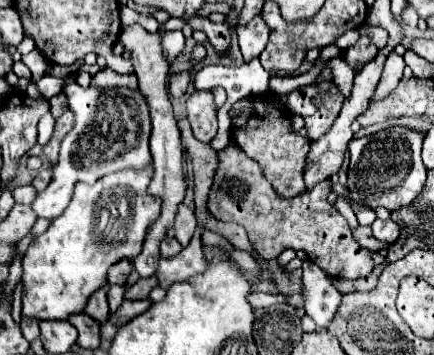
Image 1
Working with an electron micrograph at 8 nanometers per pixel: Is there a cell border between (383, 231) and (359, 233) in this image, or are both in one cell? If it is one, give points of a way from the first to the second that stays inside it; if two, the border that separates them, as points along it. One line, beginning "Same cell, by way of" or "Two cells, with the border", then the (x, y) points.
Two cells, with the border (371, 227), (373, 236), (379, 242), (390, 245)

